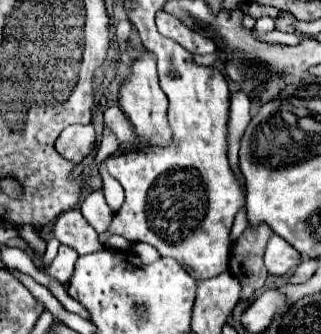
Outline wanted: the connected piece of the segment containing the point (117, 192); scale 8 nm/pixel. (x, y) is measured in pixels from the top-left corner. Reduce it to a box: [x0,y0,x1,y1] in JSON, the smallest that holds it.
[99,162,123,212]

